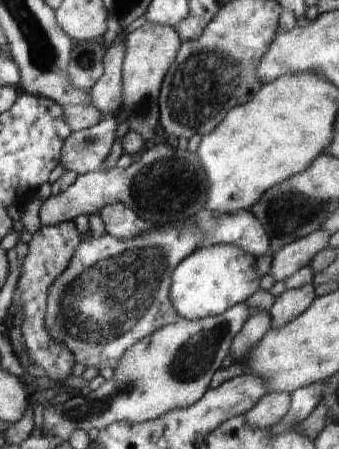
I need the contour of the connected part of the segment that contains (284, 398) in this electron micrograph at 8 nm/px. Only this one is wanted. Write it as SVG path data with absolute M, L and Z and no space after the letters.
M269 392L244 414L247 424L251 424L251 428L270 428L279 424L289 412L291 395L289 392Z

